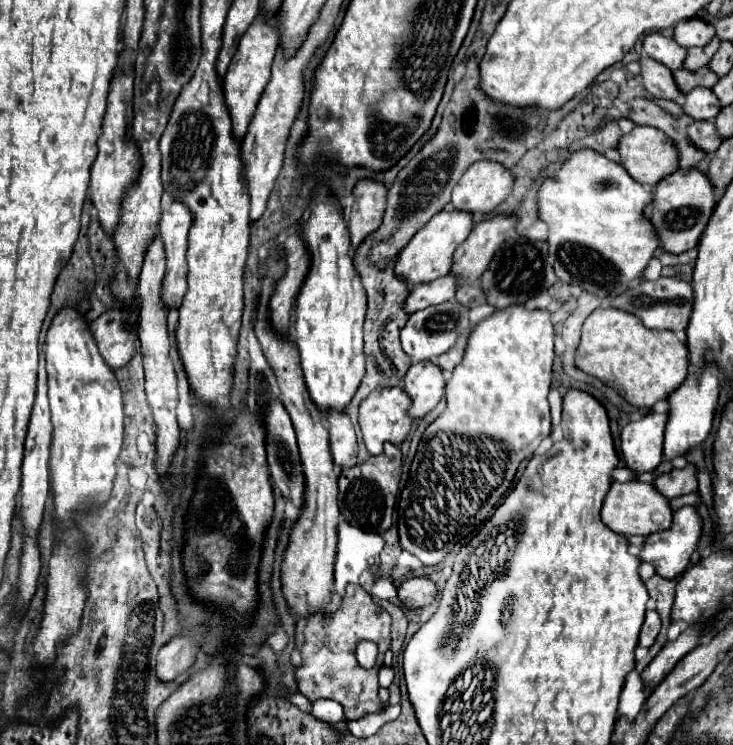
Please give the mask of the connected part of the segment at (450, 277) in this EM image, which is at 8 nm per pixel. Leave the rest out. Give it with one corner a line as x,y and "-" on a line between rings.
448,273
432,283
420,283
408,295
404,309
408,309
408,313
414,313
418,309
426,309
428,305
438,305
438,303
450,301
454,297
458,285
460,283
454,273

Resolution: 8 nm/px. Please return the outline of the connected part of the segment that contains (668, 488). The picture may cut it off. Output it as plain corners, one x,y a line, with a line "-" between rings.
688,463
684,469
672,469
670,473
656,477
654,485
668,499
694,493
698,491
698,467
694,463

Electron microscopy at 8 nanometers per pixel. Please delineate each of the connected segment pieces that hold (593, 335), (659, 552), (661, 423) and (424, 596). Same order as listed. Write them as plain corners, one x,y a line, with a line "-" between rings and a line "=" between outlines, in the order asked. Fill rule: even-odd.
598,307
584,321
576,365
618,389
630,405
650,409
654,403
666,401
668,393
684,383
688,375
688,347
672,331
644,327
632,313
616,307
=
684,505
674,513
672,529
666,529
664,533
654,533
652,537
646,539
646,545
644,545
644,551
640,553
640,559
652,563
656,567
656,573
660,573
662,577
676,579
676,575
686,571
686,567
690,563
690,557
698,547
700,535
702,535
702,517
700,517
700,513
692,505
=
650,411
622,429
622,457
634,473
654,471
662,461
662,441
668,423
668,411
=
414,577
404,581
398,587
398,599
408,607
408,609
422,609
428,607
436,599
436,585
428,577

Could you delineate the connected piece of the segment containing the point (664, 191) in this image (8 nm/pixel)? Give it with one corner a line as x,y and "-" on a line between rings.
678,169
672,175
664,177
654,189
654,203
646,209
646,215
652,217
652,223
658,229
658,237
662,247
668,253
684,253
698,245
702,231
708,225
708,219
716,205
714,185
708,175
698,169

